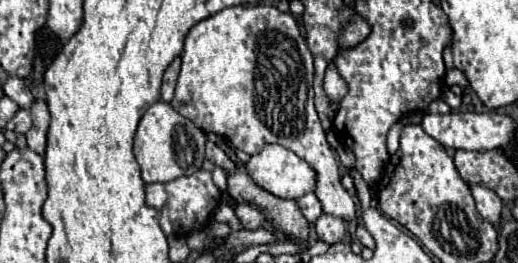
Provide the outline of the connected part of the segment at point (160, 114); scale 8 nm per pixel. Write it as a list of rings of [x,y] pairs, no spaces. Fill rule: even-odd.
[[[155,102],[141,116],[135,134],[135,158],[141,166],[143,180],[149,182],[171,182],[179,176],[189,176],[201,170],[205,160],[205,132],[199,130],[191,120],[175,112],[167,102]]]

